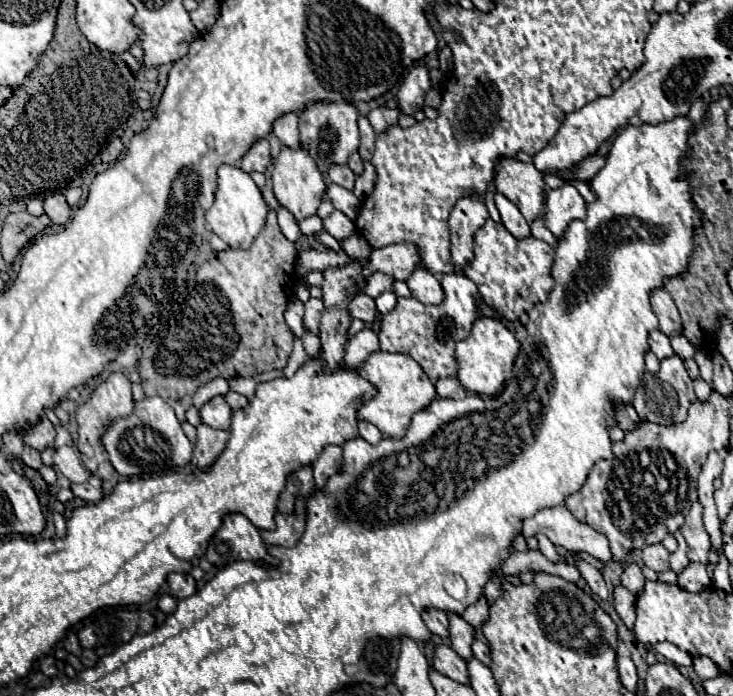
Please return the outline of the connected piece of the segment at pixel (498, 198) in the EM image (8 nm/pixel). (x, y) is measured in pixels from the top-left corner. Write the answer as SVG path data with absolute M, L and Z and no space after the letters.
M495 194L495 204L497 204L497 210L501 214L501 222L517 240L531 236L531 228L529 228L527 220L521 216L519 208L511 200L507 200L503 194Z

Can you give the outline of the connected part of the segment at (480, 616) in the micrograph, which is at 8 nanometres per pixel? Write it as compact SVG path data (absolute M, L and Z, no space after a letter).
M477 600L475 604L471 604L463 614L463 620L467 624L471 624L473 628L481 628L487 620L489 620L489 606L485 600Z

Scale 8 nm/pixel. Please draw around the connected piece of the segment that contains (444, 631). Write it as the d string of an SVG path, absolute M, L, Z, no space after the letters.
M427 610L423 614L423 620L433 634L437 634L441 638L445 638L449 634L449 618L443 610Z

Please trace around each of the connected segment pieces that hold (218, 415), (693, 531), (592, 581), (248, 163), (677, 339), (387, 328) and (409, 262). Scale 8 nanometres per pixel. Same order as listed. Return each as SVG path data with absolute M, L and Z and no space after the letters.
M215 396L199 412L201 412L203 424L207 424L211 428L219 428L219 430L227 430L229 428L231 414L233 414L229 404L225 402L225 396Z
M695 500L691 510L685 514L685 524L681 526L681 532L687 542L689 560L705 564L709 560L707 554L711 550L711 542L709 542L709 534L705 532L705 526L703 526L703 508L701 508L699 500Z
M579 556L575 558L575 566L579 568L581 576L587 580L587 584L589 584L591 592L593 592L595 596L599 596L599 598L603 598L603 600L605 600L605 598L609 596L609 590L607 590L607 586L605 586L605 580L603 580L601 570L599 570L599 568L595 568L595 566L591 566L589 562L581 560Z
M257 140L251 150L241 158L241 170L245 172L265 172L271 164L269 156L269 142L267 140Z
M679 332L679 334L673 334L669 340L671 340L671 346L673 346L675 354L681 356L681 360L687 360L687 358L693 358L693 356L695 356L693 344L691 344L681 332Z
M445 274L441 286L445 290L445 300L439 306L427 306L415 298L399 298L397 308L383 316L379 332L383 352L409 354L419 362L419 366L431 380L457 374L455 344L469 336L477 318L479 302L477 286L465 274Z
M395 244L395 246L373 250L367 258L367 268L363 270L363 276L369 276L381 270L405 282L417 268L425 268L425 264L421 264L421 254L417 252L417 246L415 244Z

